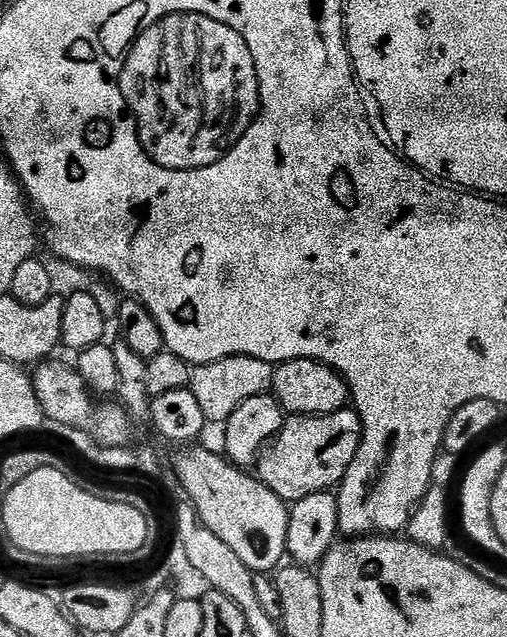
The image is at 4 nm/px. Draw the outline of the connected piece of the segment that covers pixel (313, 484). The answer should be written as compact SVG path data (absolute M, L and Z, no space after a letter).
M342 410L326 416L293 416L286 419L279 434L261 449L255 472L261 483L267 485L280 500L286 502L302 500L307 498L307 494L319 494L336 489L347 474L347 466L351 466L360 445L361 419L357 417L356 411Z

